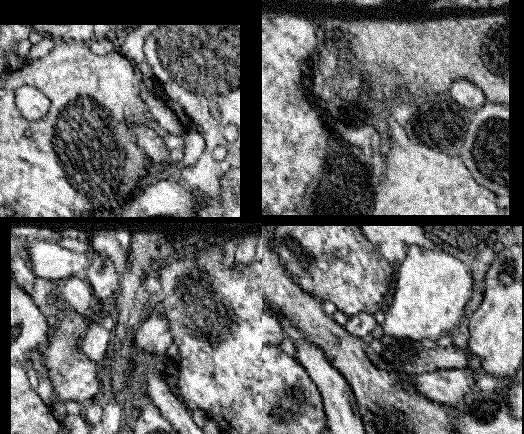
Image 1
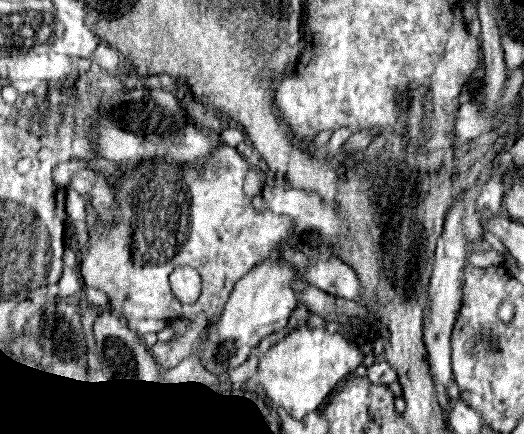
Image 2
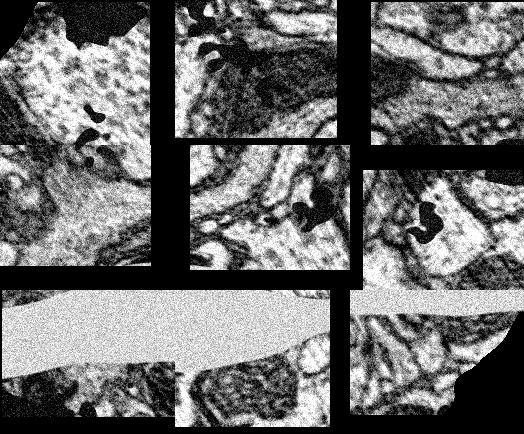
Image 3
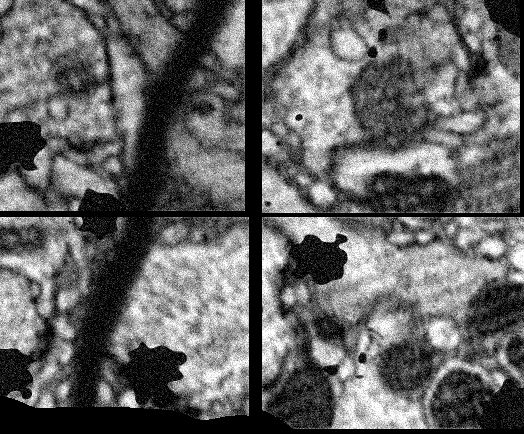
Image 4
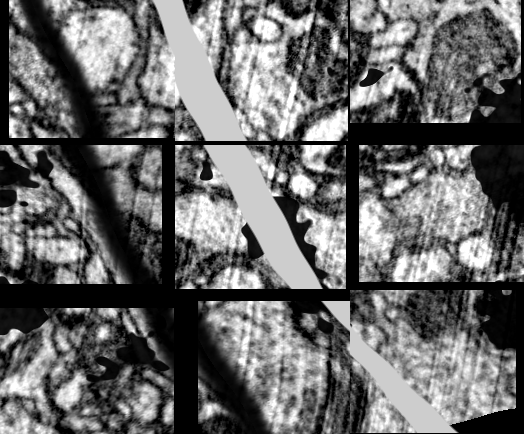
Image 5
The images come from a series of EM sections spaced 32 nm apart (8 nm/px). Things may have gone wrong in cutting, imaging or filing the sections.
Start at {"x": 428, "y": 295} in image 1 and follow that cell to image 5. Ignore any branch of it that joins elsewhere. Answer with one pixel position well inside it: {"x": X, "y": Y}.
{"x": 96, "y": 48}

